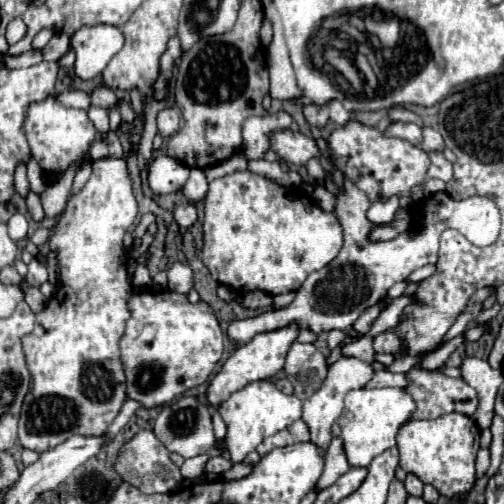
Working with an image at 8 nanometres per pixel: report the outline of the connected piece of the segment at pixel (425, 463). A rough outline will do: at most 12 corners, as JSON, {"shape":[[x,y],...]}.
{"shape":[[464,414],[408,420],[400,466],[442,496],[476,482],[480,428]]}

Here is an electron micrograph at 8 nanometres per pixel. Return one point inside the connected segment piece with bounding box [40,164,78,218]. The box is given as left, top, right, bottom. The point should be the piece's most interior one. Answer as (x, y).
(54, 198)

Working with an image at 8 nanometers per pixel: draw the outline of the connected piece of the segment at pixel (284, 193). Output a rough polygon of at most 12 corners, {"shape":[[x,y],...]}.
{"shape":[[246,170],[204,200],[202,262],[236,292],[296,292],[336,212]]}

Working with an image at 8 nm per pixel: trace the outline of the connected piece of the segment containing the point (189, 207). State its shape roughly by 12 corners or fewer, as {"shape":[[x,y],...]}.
{"shape":[[194,204],[174,208],[174,218],[180,228],[190,228],[196,222]]}

